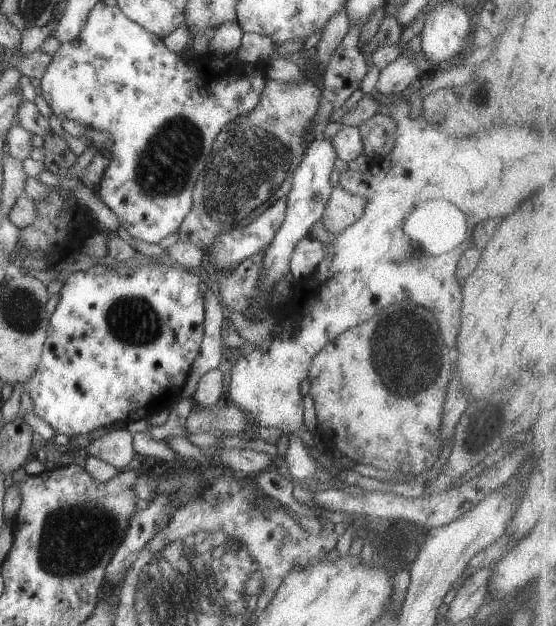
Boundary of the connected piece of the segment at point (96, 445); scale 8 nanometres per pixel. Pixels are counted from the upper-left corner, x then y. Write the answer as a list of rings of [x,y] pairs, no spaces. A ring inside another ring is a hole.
[[[120,427],[90,442],[81,453],[99,458],[118,469],[124,468],[132,460],[135,452],[130,432],[125,427]]]

